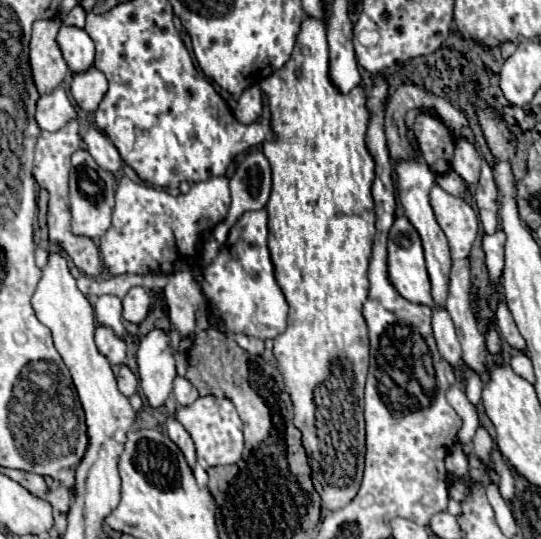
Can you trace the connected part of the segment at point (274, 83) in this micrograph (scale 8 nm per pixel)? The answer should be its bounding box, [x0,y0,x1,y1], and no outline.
[260,17,374,511]

